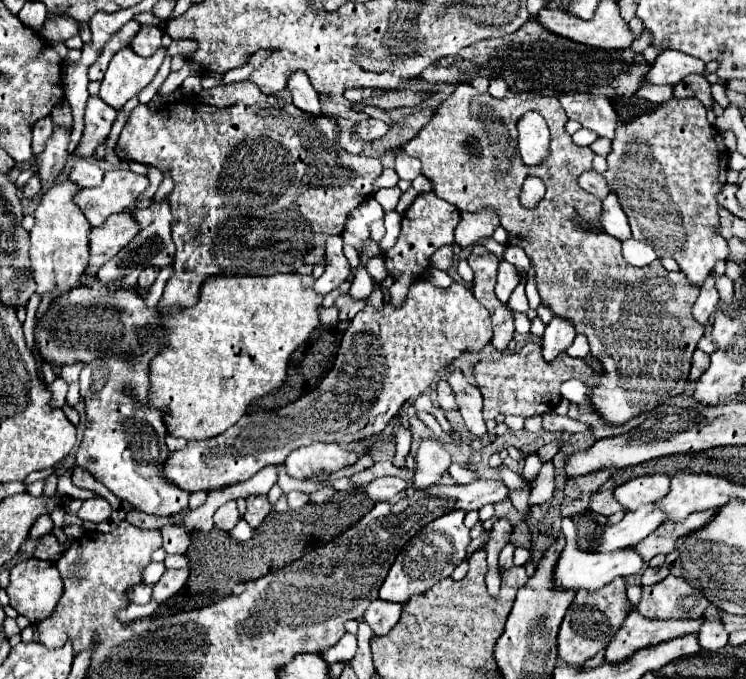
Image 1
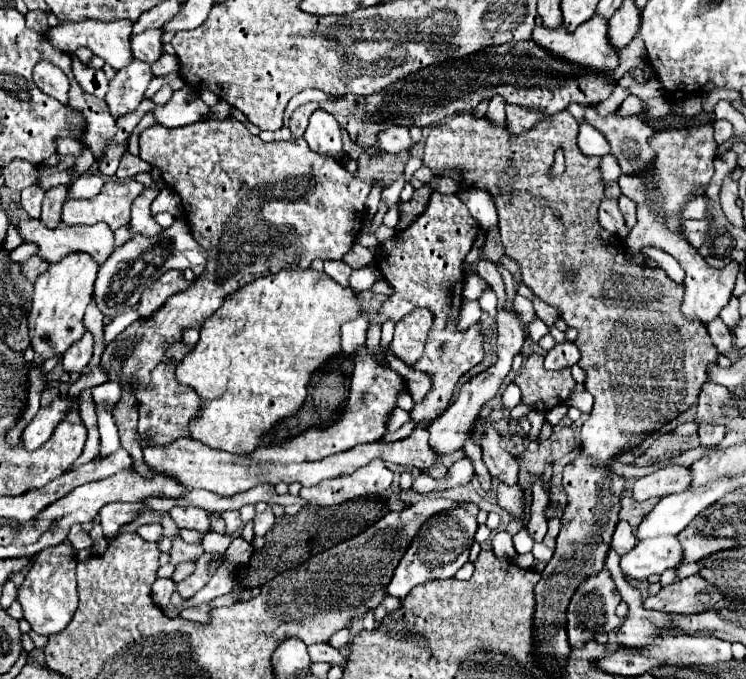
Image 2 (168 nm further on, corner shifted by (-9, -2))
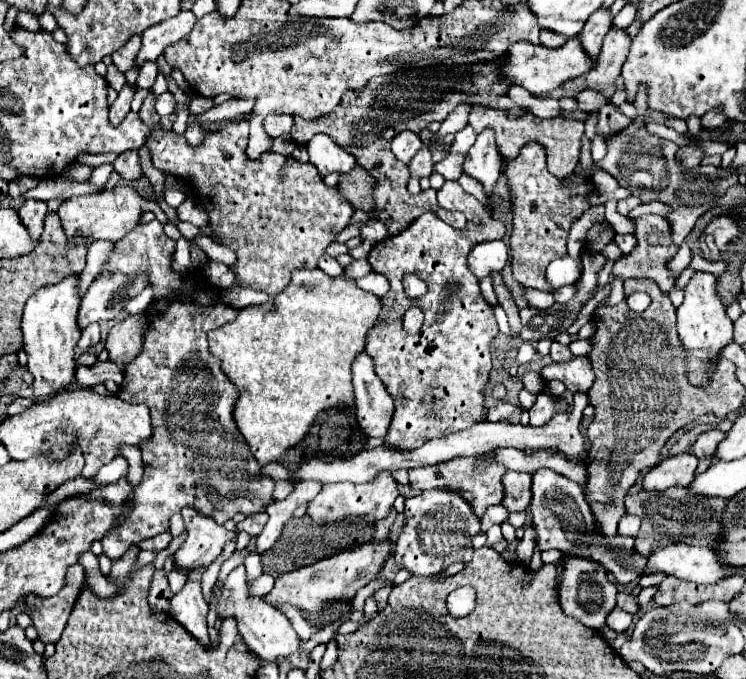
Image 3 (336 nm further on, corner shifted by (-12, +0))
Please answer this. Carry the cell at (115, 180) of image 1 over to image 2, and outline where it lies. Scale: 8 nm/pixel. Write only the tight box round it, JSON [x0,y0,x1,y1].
[61,180,143,230]

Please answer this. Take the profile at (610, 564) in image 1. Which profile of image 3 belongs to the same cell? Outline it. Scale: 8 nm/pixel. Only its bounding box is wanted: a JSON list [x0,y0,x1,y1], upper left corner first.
[644,542,730,584]

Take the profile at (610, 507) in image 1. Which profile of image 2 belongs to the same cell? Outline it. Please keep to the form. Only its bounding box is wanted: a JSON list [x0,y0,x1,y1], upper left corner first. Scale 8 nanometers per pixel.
[619,496,659,530]

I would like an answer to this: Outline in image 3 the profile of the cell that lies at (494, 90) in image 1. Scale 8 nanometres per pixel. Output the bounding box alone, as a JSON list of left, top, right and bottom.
[464,128,500,196]

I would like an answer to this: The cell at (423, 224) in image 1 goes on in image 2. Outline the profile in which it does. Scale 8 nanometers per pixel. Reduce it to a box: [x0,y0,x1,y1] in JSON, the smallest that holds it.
[375,192,485,424]

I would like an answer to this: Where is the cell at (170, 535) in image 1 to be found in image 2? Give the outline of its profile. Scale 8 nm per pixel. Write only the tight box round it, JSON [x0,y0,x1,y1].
[153,578,175,608]

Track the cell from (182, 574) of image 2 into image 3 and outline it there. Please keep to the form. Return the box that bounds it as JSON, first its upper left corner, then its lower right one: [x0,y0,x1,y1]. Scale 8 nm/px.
[168,570,186,594]

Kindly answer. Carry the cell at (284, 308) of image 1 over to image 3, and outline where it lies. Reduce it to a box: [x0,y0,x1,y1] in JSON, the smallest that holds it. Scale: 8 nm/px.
[208,268,380,466]

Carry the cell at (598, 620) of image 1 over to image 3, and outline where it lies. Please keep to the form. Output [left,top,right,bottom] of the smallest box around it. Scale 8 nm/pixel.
[558,558,618,630]

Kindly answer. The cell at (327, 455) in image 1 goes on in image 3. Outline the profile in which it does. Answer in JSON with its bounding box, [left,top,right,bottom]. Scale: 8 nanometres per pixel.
[308,472,400,524]

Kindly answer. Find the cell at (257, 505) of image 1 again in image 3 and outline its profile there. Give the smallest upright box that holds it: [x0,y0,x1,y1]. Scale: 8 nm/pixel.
[238,512,268,536]

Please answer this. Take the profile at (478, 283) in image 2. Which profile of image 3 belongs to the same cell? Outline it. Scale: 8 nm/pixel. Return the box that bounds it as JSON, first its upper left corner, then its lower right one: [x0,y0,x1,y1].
[480,278,498,304]

